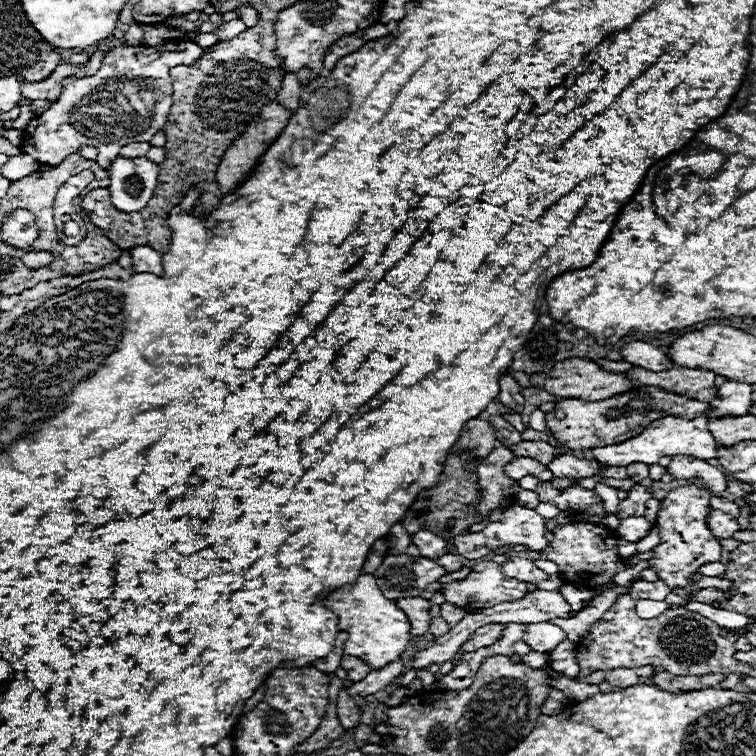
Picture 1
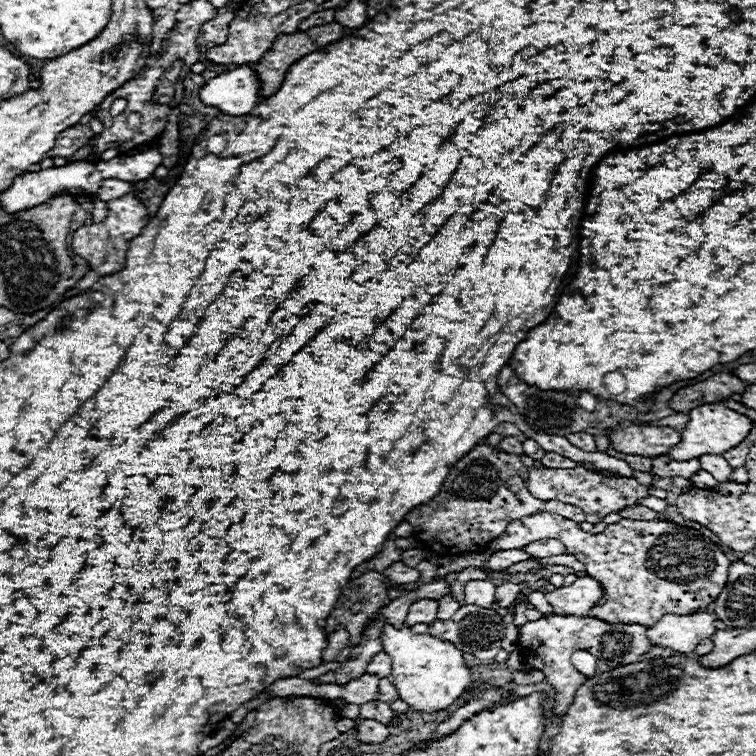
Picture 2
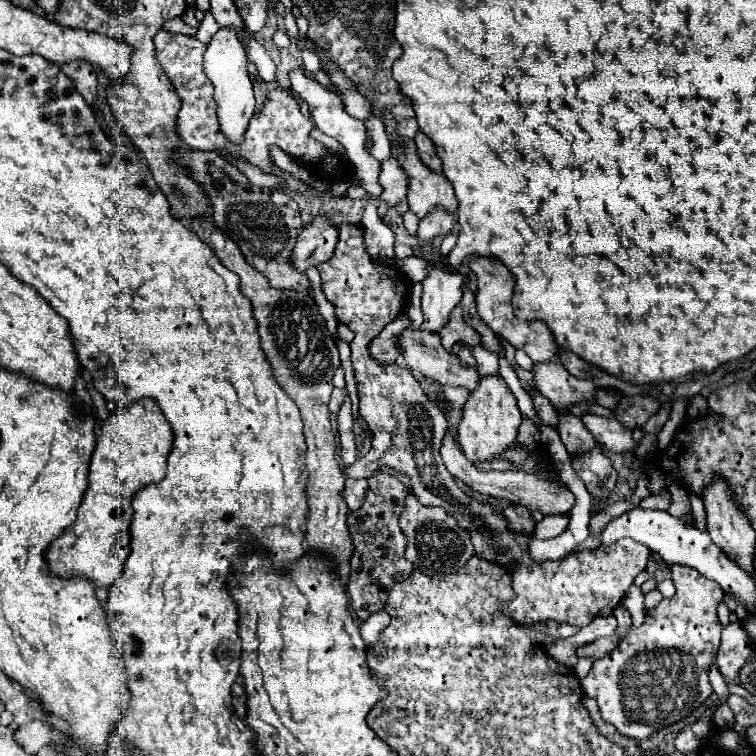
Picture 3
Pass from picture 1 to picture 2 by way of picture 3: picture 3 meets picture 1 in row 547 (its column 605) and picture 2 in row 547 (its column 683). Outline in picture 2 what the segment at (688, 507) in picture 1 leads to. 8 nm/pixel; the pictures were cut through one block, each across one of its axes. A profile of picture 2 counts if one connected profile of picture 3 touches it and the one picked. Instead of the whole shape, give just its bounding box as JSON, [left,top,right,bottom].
[486,512,730,626]

